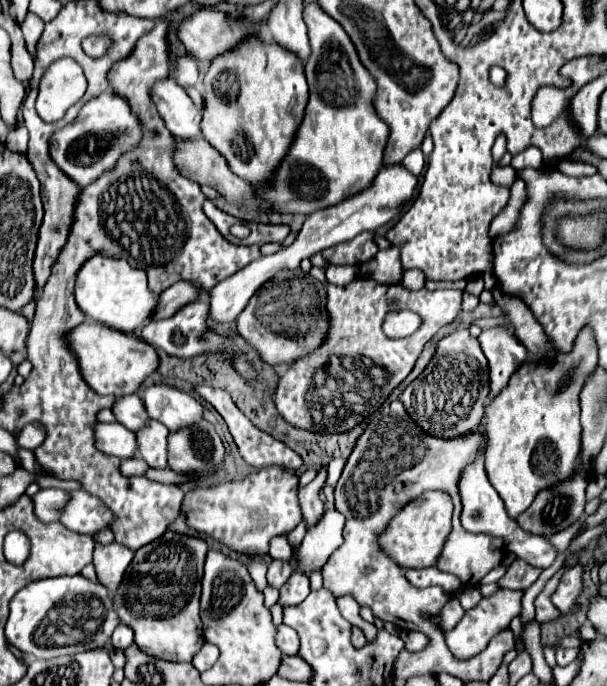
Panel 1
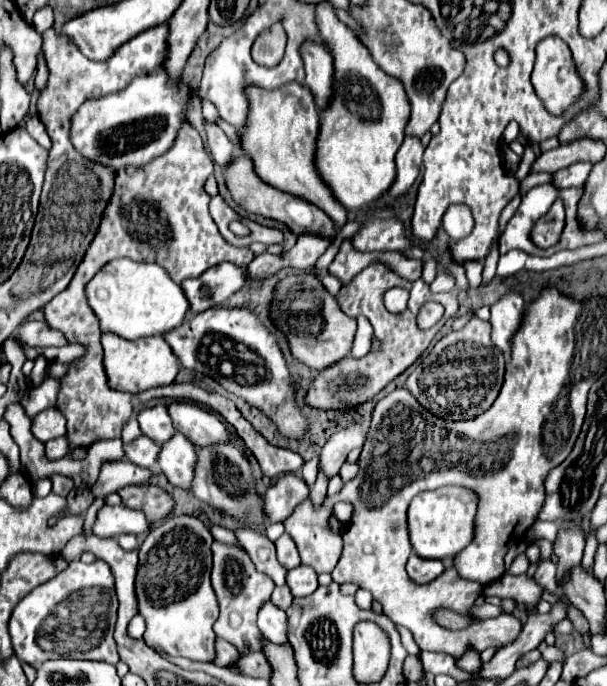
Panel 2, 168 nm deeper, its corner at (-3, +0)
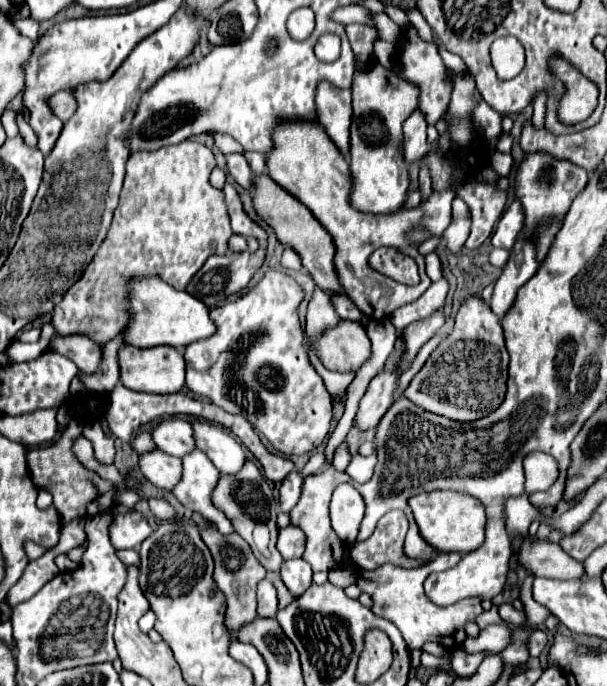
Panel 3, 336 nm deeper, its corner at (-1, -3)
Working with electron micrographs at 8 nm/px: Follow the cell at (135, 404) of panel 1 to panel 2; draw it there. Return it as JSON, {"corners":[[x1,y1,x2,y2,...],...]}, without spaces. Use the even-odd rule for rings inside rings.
{"corners":[[154,405,154,407,146,407,138,413,138,423,140,429,146,437,154,439,158,445,166,443,176,431,172,427,170,415,166,411,164,405]]}

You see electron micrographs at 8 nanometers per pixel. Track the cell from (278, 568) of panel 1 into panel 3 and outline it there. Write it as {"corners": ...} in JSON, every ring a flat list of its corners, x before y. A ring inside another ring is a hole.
{"corners":[[286,526,278,534,278,550,284,560,302,558,304,554,304,532,298,526]]}

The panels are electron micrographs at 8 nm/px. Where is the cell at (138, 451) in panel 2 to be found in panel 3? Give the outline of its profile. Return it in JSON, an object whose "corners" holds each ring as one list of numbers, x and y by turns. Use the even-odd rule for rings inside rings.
{"corners":[[154,450,140,456,140,470,144,478,148,478,154,486,172,492,172,486,180,482,182,460,170,454,164,454,162,450]]}

